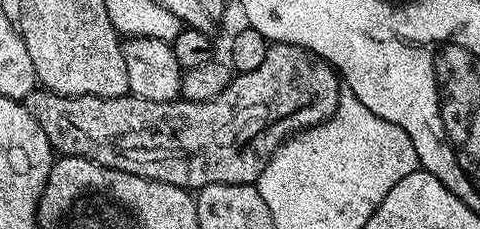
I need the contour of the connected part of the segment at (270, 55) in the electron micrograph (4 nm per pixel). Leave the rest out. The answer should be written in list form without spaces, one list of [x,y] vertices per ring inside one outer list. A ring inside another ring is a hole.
[[[283,43],[269,44],[266,51],[266,60],[260,66],[254,67],[254,71],[246,71],[245,73],[236,73],[229,80],[229,83],[218,95],[214,95],[212,101],[185,101],[183,99],[175,99],[171,101],[155,101],[154,99],[142,99],[141,97],[133,97],[125,95],[123,97],[67,97],[61,93],[51,93],[50,90],[43,87],[37,87],[31,93],[25,95],[23,99],[24,110],[34,119],[34,123],[38,123],[38,127],[42,127],[42,131],[46,135],[46,139],[51,143],[53,150],[57,154],[65,157],[85,157],[87,161],[98,163],[102,167],[110,167],[118,171],[126,171],[130,175],[138,175],[146,179],[154,179],[162,183],[170,183],[174,187],[182,187],[189,191],[199,191],[213,185],[214,183],[230,183],[231,185],[250,185],[259,182],[262,171],[270,163],[272,158],[270,155],[232,155],[234,147],[240,145],[240,139],[246,135],[254,135],[254,133],[240,133],[244,119],[252,117],[252,123],[262,123],[262,117],[278,117],[286,111],[290,111],[294,105],[298,105],[300,101],[305,103],[306,99],[318,99],[318,101],[328,101],[326,105],[333,102],[333,93],[338,88],[339,82],[335,70],[326,61],[317,59],[309,50],[303,49],[300,45],[286,45]]]

